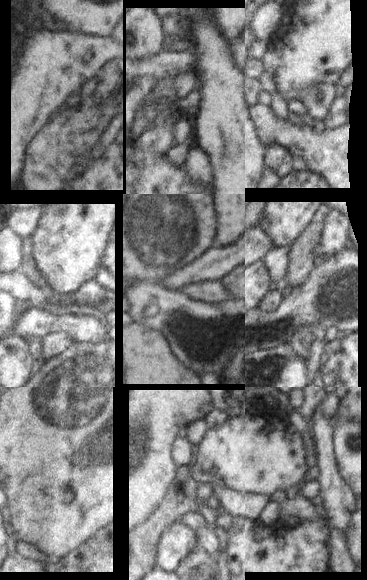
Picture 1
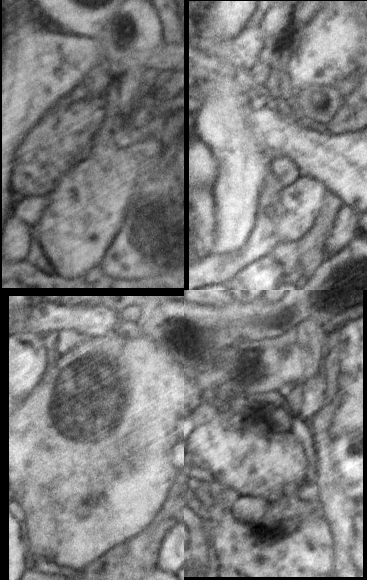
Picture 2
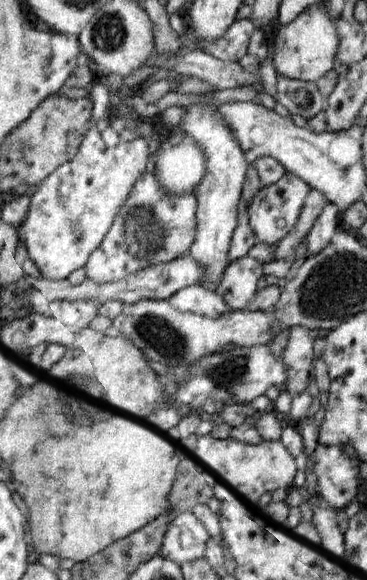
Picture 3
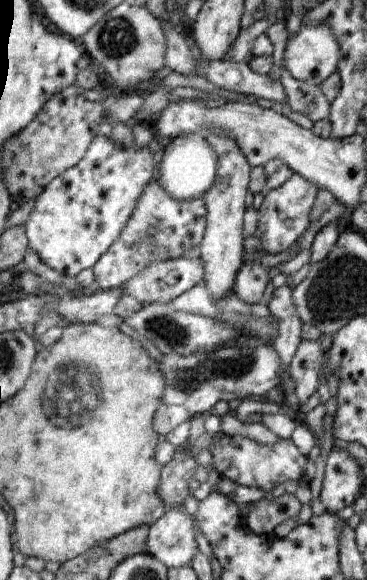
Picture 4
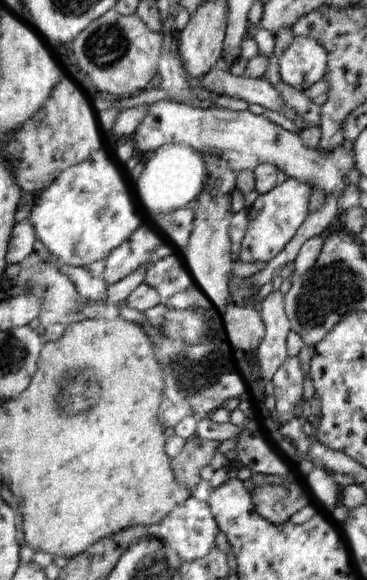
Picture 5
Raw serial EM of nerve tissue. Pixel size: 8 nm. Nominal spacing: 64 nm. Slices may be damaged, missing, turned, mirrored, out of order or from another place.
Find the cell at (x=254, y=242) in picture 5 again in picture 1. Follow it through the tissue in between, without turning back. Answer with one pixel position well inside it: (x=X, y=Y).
(x=289, y=213)

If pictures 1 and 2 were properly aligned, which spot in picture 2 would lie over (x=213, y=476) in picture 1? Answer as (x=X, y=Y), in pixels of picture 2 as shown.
(x=203, y=471)

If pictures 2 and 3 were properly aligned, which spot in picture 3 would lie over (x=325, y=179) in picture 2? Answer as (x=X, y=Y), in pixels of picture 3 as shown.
(x=310, y=176)

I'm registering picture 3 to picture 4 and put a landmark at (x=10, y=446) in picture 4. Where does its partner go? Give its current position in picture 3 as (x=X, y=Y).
(x=26, y=440)

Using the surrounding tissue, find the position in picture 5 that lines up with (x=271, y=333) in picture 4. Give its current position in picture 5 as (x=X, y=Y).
(x=261, y=339)

